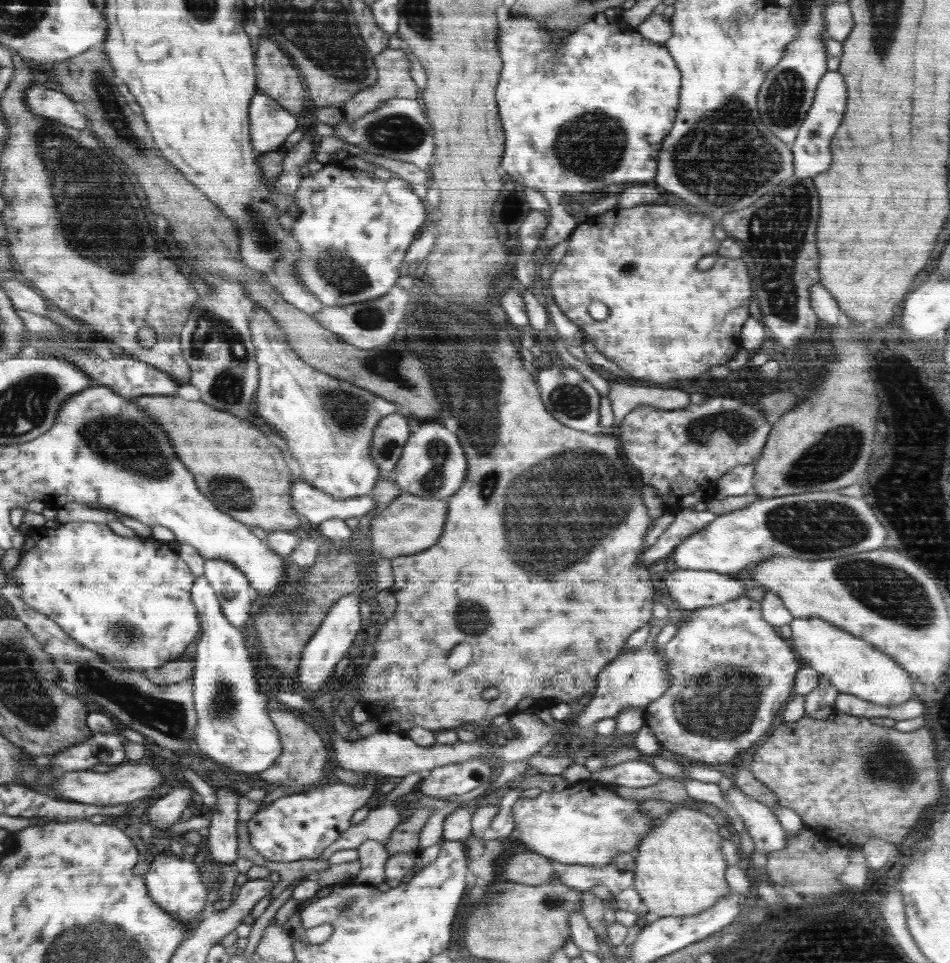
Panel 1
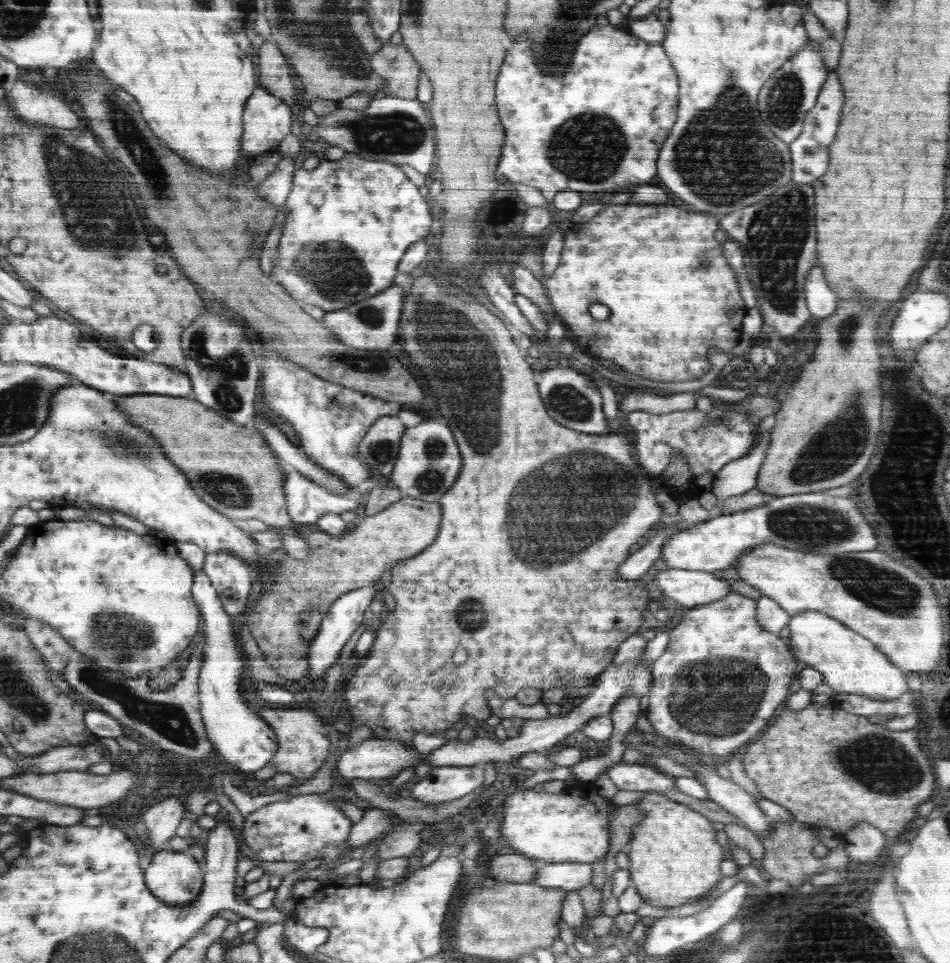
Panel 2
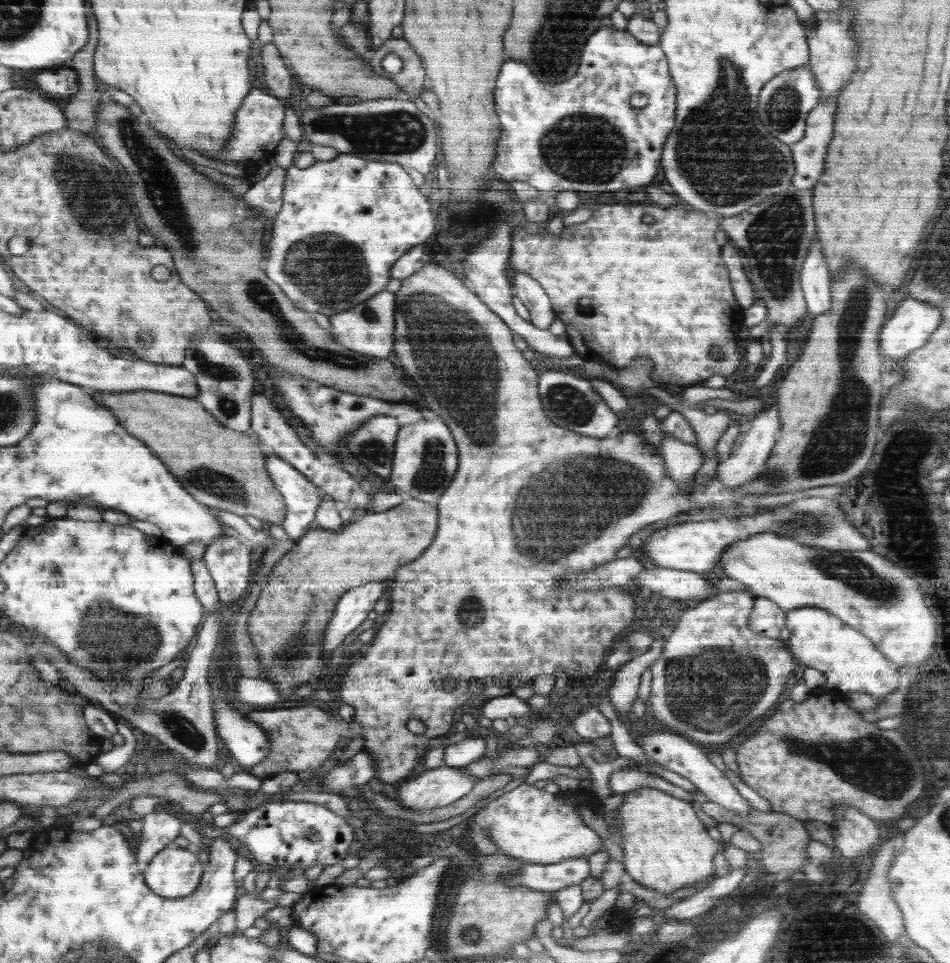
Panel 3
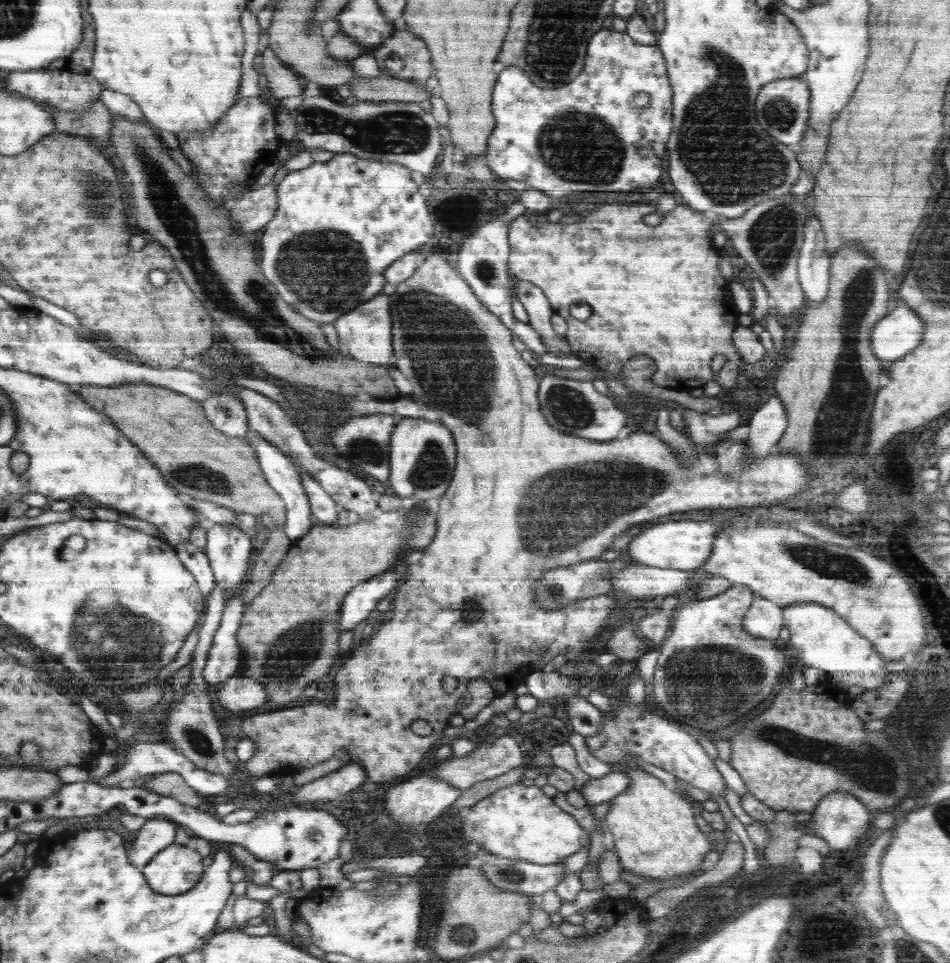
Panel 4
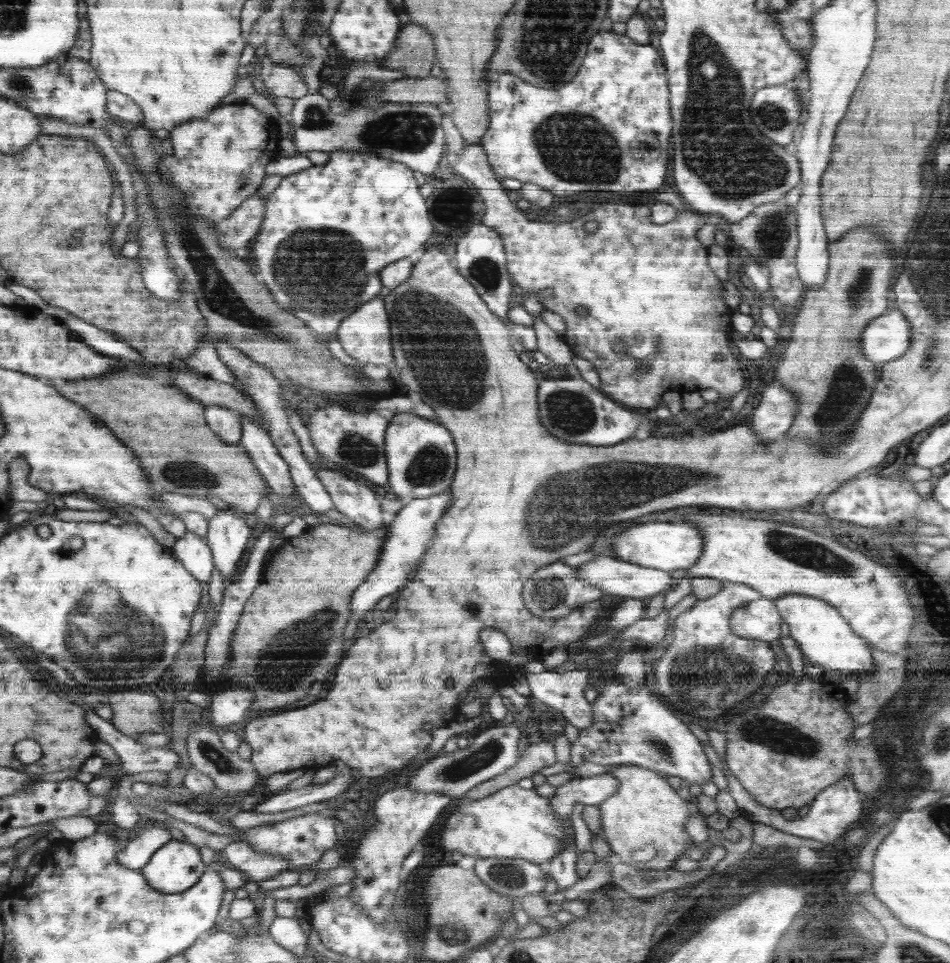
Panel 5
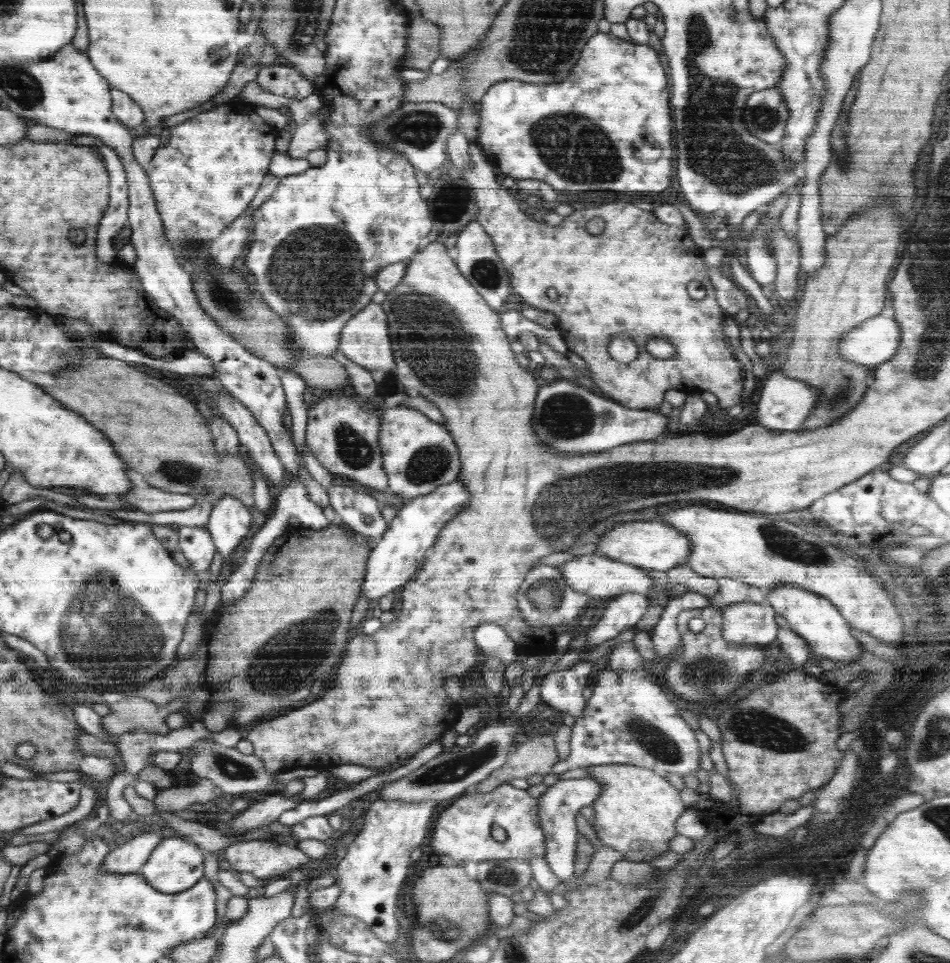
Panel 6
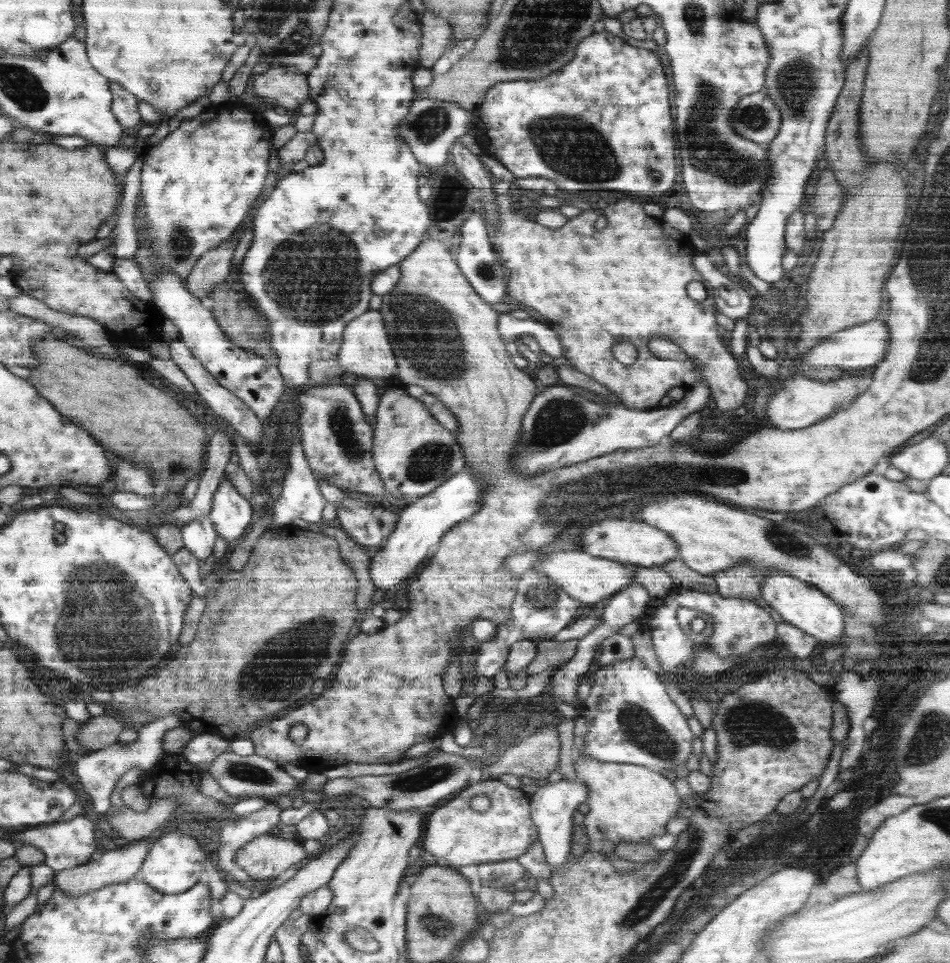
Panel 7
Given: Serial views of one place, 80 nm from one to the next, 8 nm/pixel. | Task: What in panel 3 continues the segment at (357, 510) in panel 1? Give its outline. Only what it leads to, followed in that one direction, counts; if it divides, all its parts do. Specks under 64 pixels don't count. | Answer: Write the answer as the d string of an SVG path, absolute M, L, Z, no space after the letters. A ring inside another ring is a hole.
M268 452L265 467L288 507L285 520L281 522L282 528L289 538L296 541L309 530L321 500L328 496L299 470L272 452Z

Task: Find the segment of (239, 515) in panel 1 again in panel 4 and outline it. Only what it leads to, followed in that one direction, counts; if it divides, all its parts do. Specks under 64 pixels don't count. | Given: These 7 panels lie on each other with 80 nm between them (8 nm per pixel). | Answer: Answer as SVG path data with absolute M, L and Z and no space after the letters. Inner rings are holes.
M124 384L115 387L79 385L73 388L78 395L86 398L86 402L90 402L90 406L98 406L102 414L110 414L109 417L114 418L118 426L122 426L122 434L126 434L126 438L134 438L132 442L156 462L156 467L179 494L215 502L238 513L255 516L266 513L278 526L285 524L287 513L285 501L267 482L258 461L256 447L246 442L245 437L222 434L222 431L214 427L210 420L206 420L202 410L203 401L195 401L188 395L184 396L167 388L149 384Z

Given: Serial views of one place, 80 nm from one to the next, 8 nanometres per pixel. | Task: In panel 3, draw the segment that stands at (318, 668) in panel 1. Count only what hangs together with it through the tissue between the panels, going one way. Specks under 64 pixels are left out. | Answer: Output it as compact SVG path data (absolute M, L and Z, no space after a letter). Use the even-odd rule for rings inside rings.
M376 581L350 589L338 602L338 614L334 614L334 622L330 622L330 642L326 642L326 656L342 644L342 640L354 632L364 622L366 614L372 611L372 604L382 596L384 584Z

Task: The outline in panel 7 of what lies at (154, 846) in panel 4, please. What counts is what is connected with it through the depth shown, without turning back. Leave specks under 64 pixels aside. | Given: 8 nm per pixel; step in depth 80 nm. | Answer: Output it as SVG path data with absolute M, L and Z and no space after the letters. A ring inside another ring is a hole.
M155 836L143 838L142 840L130 843L130 845L105 851L83 865L61 870L55 873L52 883L61 892L65 892L66 896L82 896L83 894L100 890L103 886L108 886L109 884L130 880L139 873L141 864L144 862L150 847L153 845L154 838Z

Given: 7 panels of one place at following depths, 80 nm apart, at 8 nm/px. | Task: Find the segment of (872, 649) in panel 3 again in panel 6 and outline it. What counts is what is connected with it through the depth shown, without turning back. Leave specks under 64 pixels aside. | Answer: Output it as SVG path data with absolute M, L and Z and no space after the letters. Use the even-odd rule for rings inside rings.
M778 585L777 588L765 593L766 603L788 621L790 629L806 641L811 650L811 657L815 655L822 659L838 661L838 666L860 660L861 656L858 656L860 642L850 636L850 628L846 624L848 620L842 618L841 612L830 599L794 585Z

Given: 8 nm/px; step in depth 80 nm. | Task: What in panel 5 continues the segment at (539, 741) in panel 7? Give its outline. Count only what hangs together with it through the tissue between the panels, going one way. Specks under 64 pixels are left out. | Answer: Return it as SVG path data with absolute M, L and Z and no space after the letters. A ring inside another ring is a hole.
M544 740L529 746L525 745L524 753L512 768L508 768L502 774L486 780L486 782L477 784L472 790L466 792L463 798L468 801L486 798L486 796L517 784L522 778L530 778L533 774L554 764L556 764L555 748L550 741Z

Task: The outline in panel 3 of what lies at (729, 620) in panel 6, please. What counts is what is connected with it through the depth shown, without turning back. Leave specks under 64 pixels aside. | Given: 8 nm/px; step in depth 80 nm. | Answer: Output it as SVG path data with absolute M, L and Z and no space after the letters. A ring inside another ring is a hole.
M756 597L756 605L750 618L754 633L769 638L779 638L780 632L786 626L786 613L766 597Z

